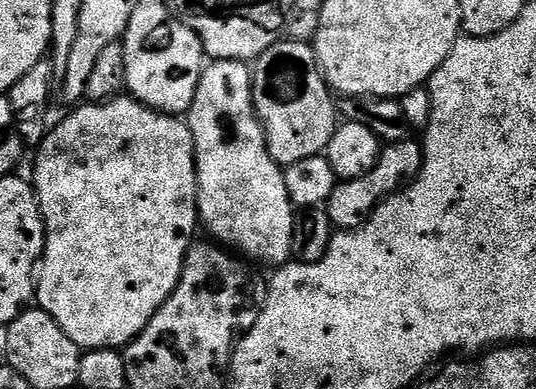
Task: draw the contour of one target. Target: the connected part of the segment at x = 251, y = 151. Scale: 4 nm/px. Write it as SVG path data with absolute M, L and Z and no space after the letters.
M212 61L204 67L203 77L197 86L197 98L193 98L193 106L190 112L186 113L185 123L195 140L199 219L202 227L207 227L207 232L211 235L208 237L234 250L240 257L256 265L282 266L292 259L291 247L295 237L297 212L289 198L289 190L285 190L284 169L269 154L263 123L255 113L251 73L252 69L244 61Z

